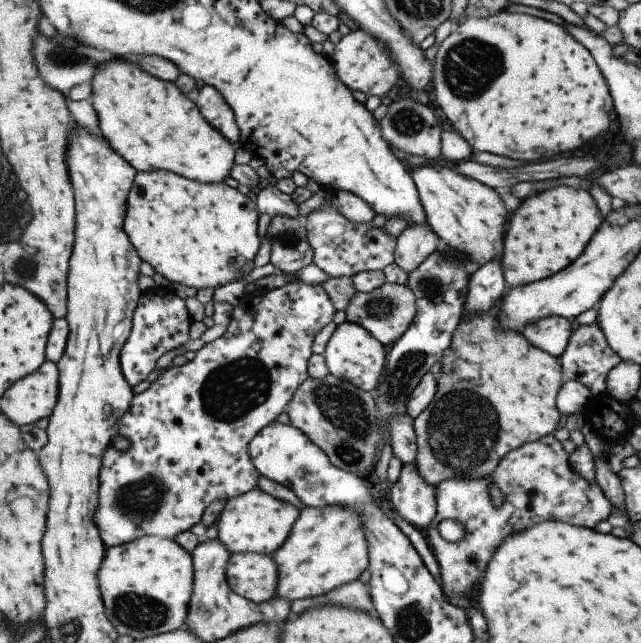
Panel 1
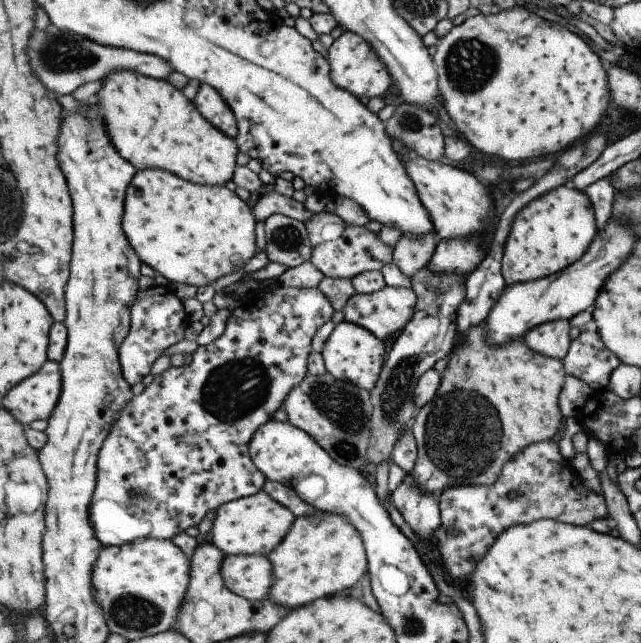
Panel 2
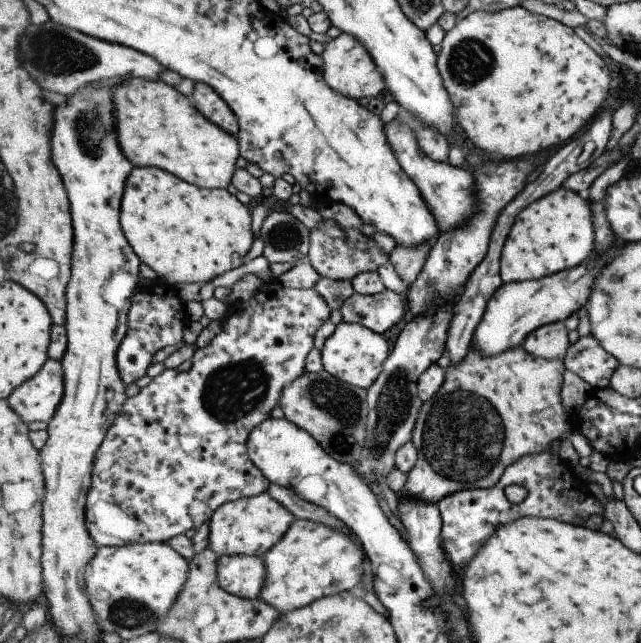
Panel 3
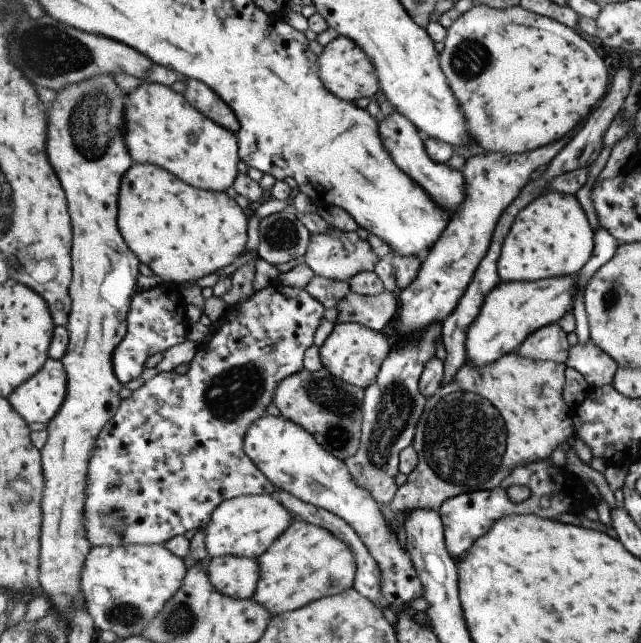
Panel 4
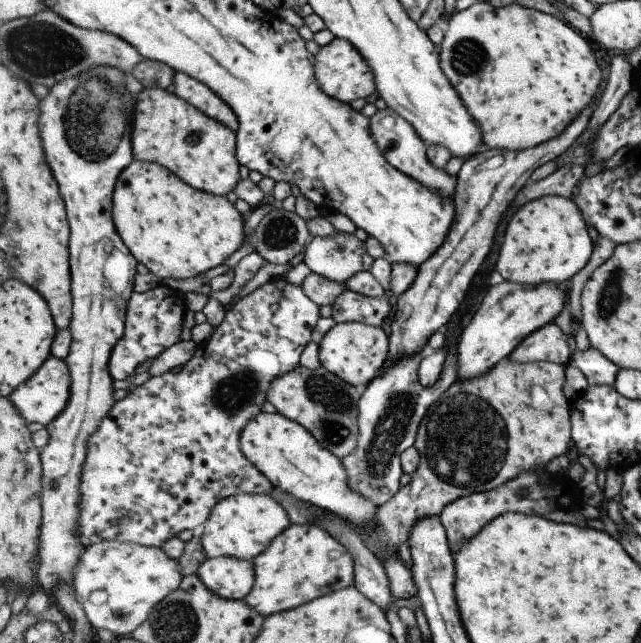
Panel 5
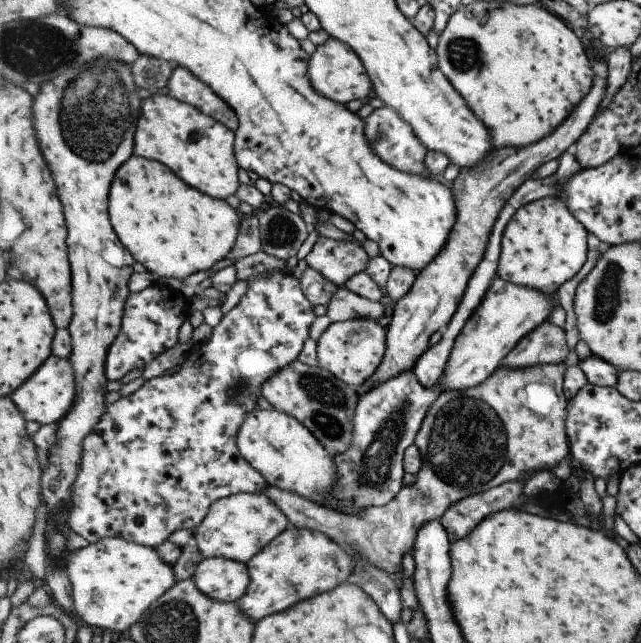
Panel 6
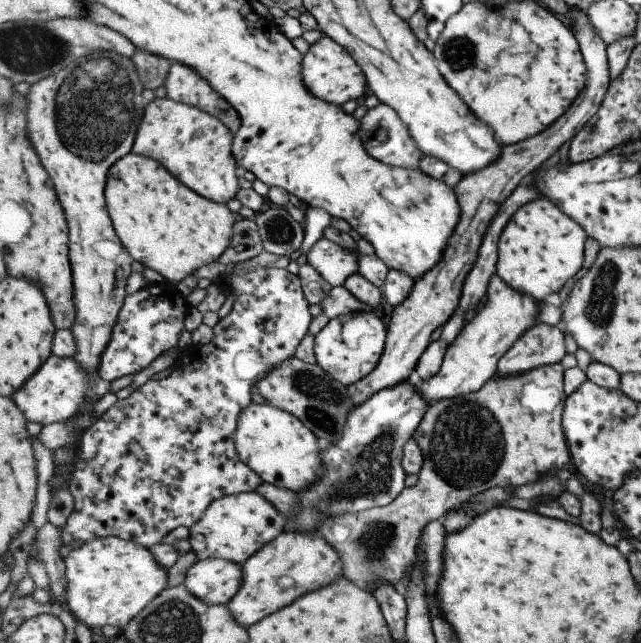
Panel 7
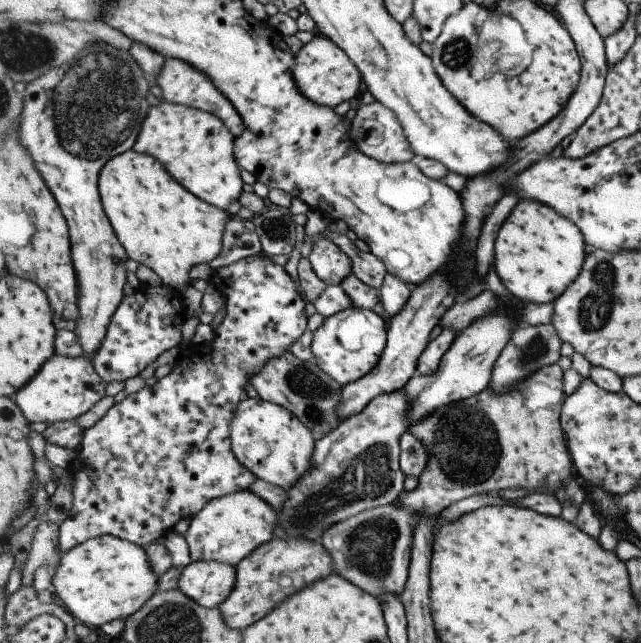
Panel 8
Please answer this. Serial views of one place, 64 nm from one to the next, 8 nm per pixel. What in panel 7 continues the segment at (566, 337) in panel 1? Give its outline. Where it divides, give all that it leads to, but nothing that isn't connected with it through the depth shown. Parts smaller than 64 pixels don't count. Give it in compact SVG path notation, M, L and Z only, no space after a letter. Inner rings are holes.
M549 323L530 328L513 345L498 366L497 377L527 373L531 369L554 365L567 356L565 330Z

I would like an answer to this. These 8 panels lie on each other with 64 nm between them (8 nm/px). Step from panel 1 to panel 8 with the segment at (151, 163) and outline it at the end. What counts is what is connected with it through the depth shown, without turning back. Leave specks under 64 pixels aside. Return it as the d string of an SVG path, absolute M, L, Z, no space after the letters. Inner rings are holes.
M161 99L150 108L134 149L153 155L187 190L199 198L227 210L243 194L241 166L235 155L236 136L217 115L195 106Z

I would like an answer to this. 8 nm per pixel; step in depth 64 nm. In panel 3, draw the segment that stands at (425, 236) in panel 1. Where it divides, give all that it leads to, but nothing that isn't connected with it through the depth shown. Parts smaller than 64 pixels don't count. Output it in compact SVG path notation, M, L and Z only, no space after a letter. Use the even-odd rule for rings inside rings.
M433 242L412 249L398 244L396 249L392 250L390 260L396 266L401 278L412 285L424 269L432 248Z

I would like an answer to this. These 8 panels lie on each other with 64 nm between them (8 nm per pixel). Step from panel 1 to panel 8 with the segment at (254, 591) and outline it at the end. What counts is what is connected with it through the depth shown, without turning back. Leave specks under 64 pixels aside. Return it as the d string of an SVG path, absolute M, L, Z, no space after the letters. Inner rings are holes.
M191 561L181 572L178 587L204 607L220 607L236 588L238 568L219 561Z

